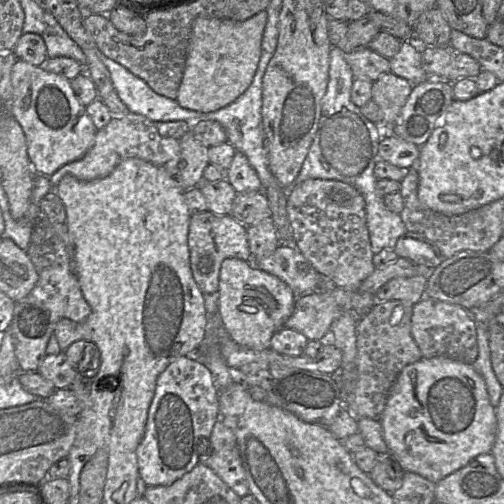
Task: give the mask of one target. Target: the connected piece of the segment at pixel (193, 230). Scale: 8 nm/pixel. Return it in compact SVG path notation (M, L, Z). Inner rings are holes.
M209 210L192 213L188 233L190 265L193 278L203 294L218 291L220 268L225 259L252 261L247 227L230 215L216 215Z

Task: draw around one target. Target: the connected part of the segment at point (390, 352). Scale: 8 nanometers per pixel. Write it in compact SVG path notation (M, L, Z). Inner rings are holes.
M400 300L376 302L365 315L360 316L357 333L355 382L345 386L345 409L357 419L370 418L381 422L389 392L401 370L422 358L411 333L413 305Z

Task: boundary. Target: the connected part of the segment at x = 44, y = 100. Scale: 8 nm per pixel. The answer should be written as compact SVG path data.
M18 59L12 67L12 114L22 127L33 170L46 177L79 160L94 145L97 132L85 107L76 98L70 81Z

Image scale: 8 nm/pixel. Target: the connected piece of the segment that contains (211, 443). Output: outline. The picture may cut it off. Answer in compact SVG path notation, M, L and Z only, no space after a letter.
M221 419L213 426L208 442L199 447L199 463L209 467L240 498L250 494L234 433Z

